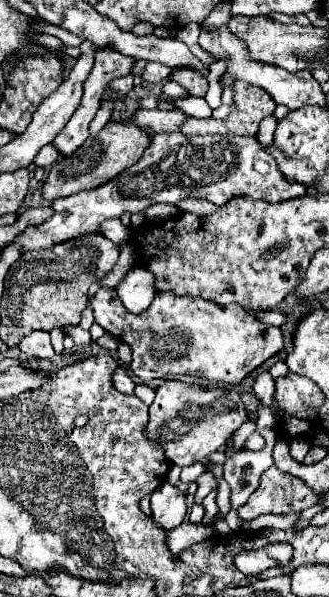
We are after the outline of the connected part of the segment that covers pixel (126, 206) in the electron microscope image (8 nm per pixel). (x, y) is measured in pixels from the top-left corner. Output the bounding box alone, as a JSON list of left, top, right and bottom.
[16,132,306,250]

